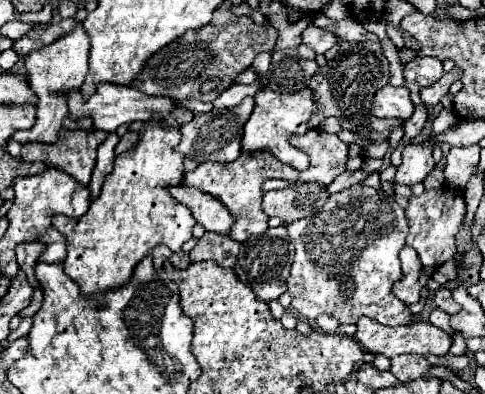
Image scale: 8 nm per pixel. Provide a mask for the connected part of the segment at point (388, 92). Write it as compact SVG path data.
M384 86L376 92L372 100L372 114L376 118L410 118L414 112L414 104L410 100L408 88Z

